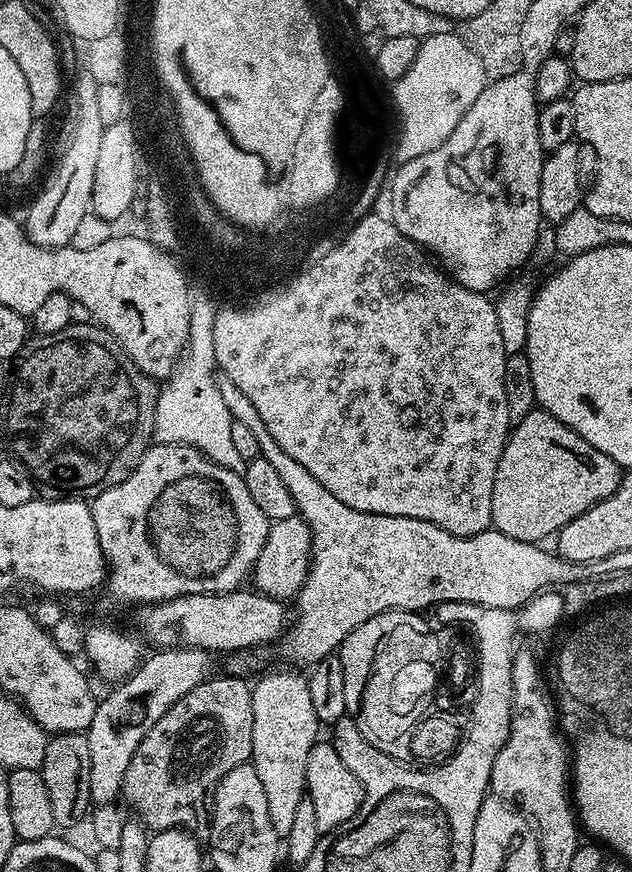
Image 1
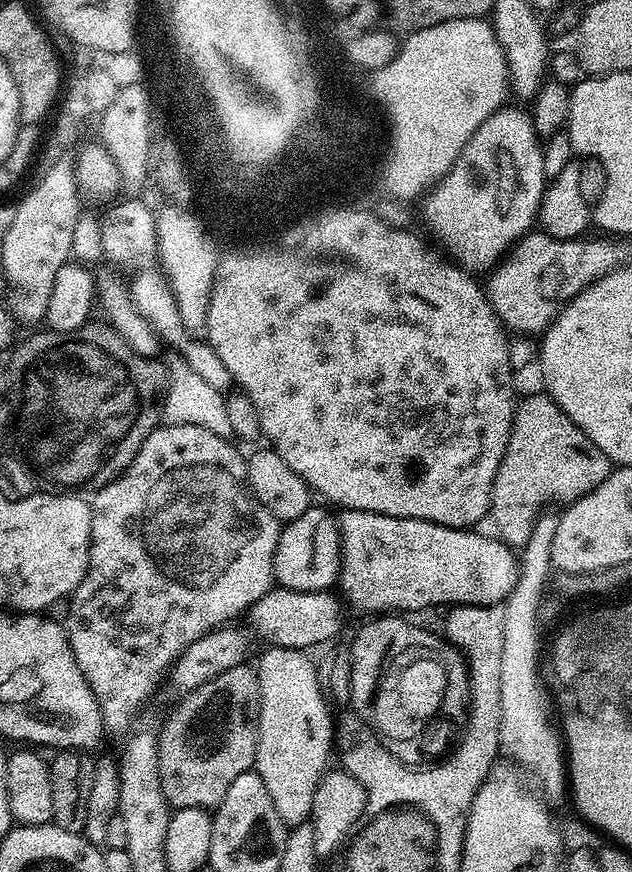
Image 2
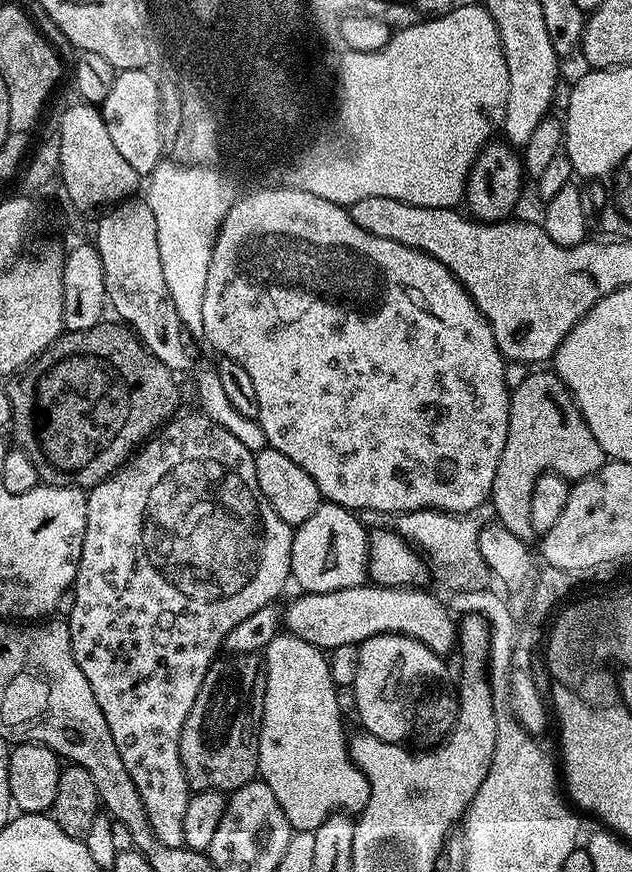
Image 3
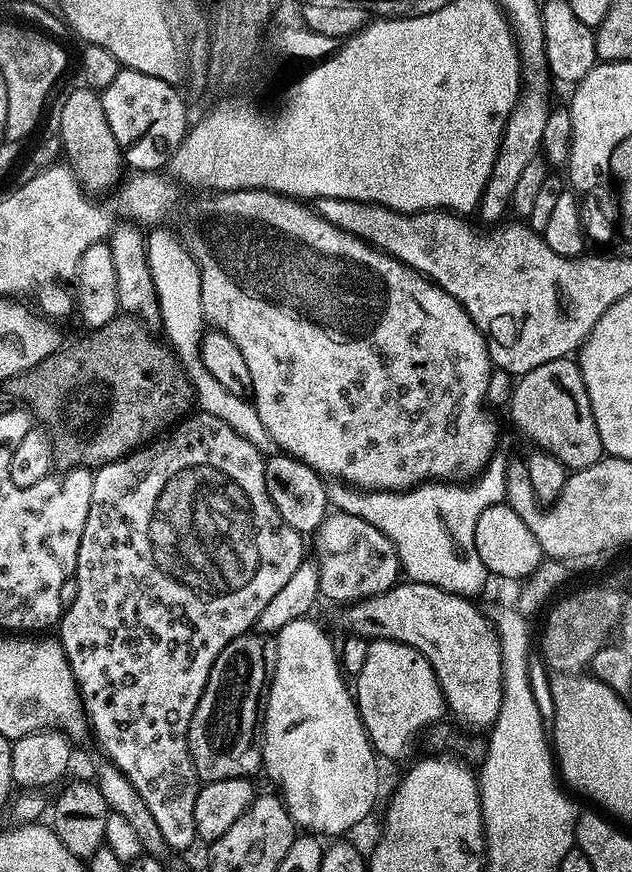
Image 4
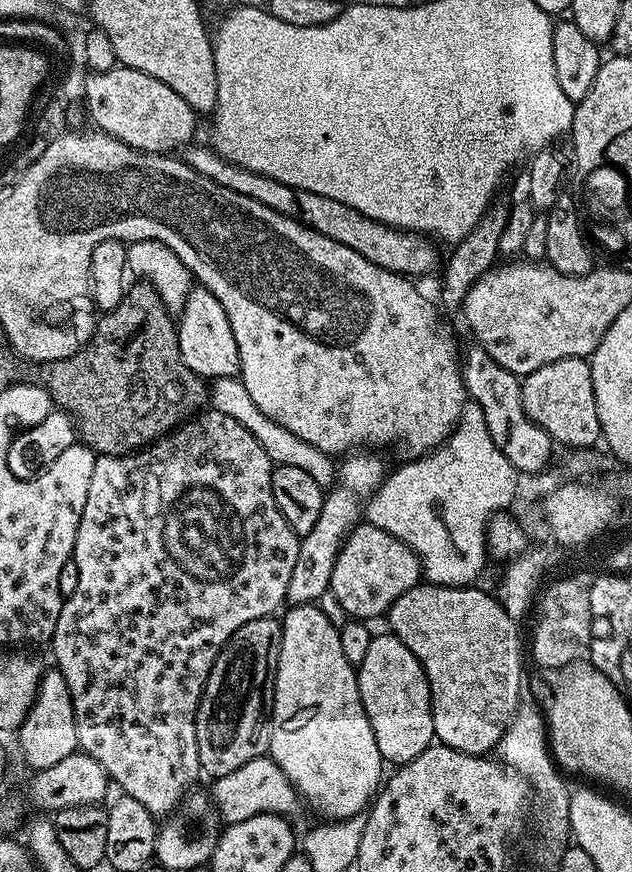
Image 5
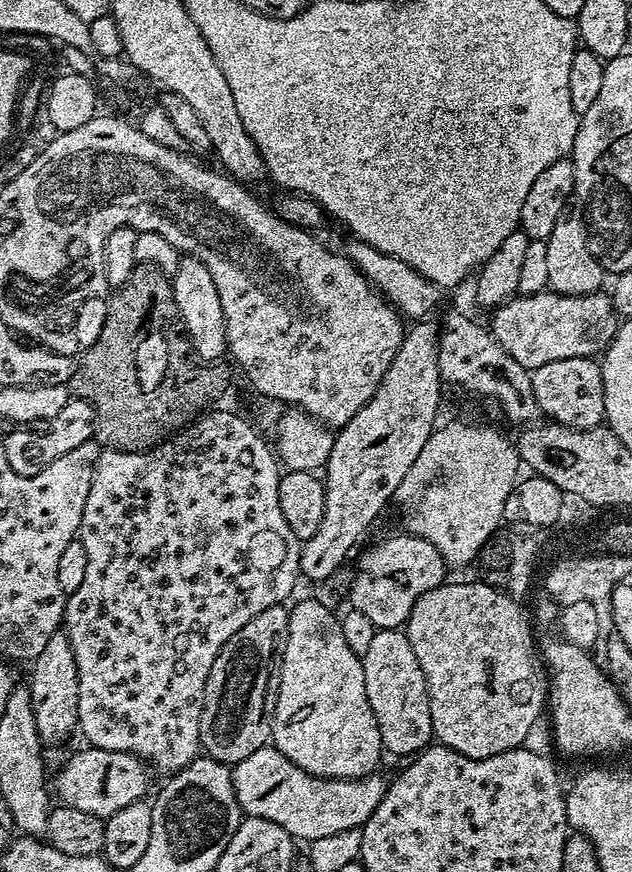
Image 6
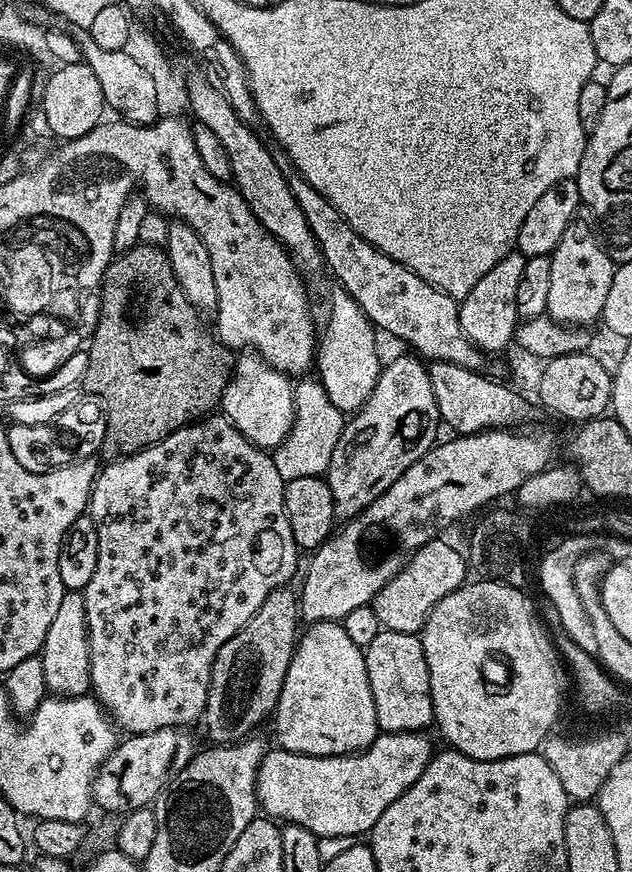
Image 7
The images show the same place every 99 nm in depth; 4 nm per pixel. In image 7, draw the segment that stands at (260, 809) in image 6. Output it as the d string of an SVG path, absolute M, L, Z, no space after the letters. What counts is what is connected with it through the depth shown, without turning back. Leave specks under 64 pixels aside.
M386 732L362 752L351 756L307 756L276 746L265 751L256 775L256 802L265 817L306 826L316 836L360 838L373 826L394 798L422 775L432 761L434 747L419 732Z

